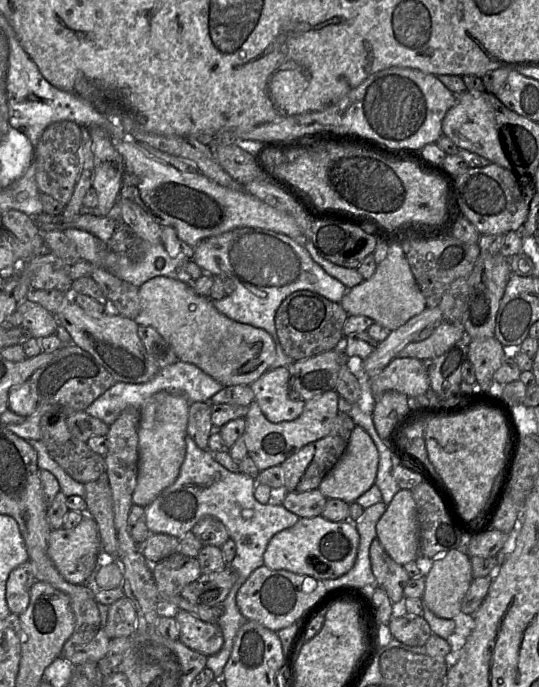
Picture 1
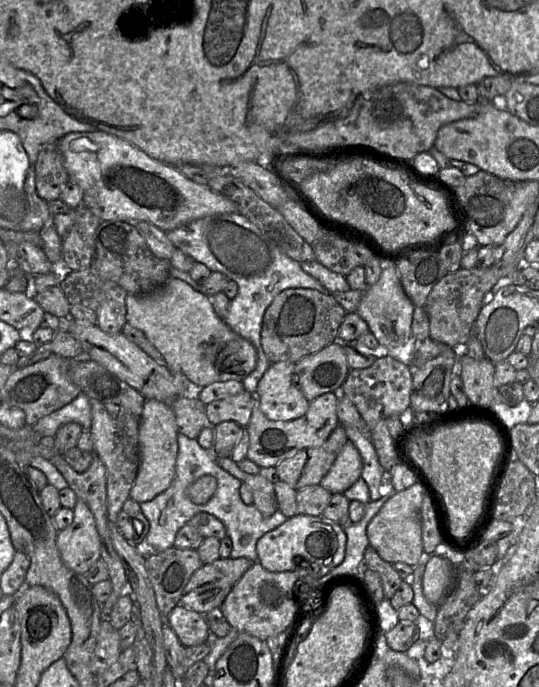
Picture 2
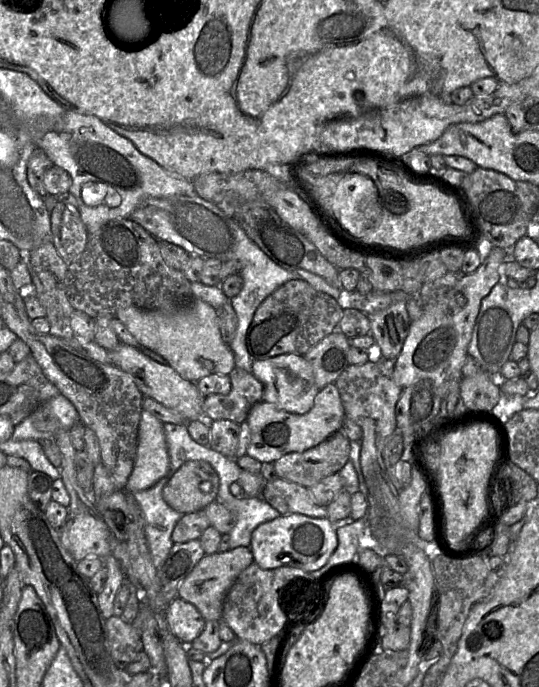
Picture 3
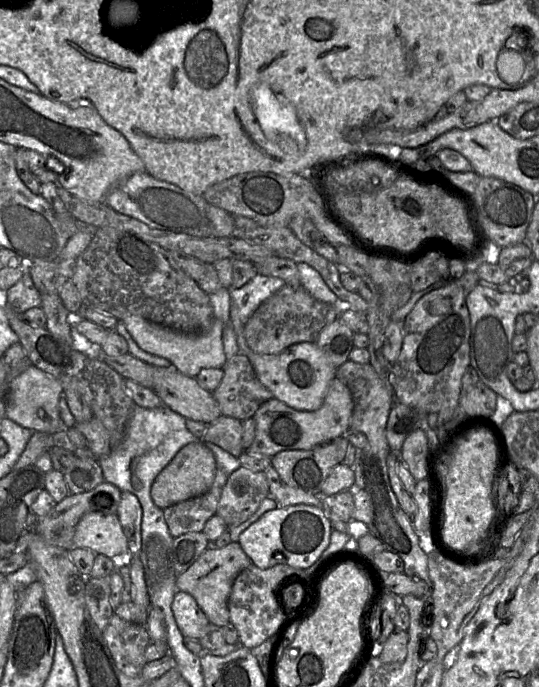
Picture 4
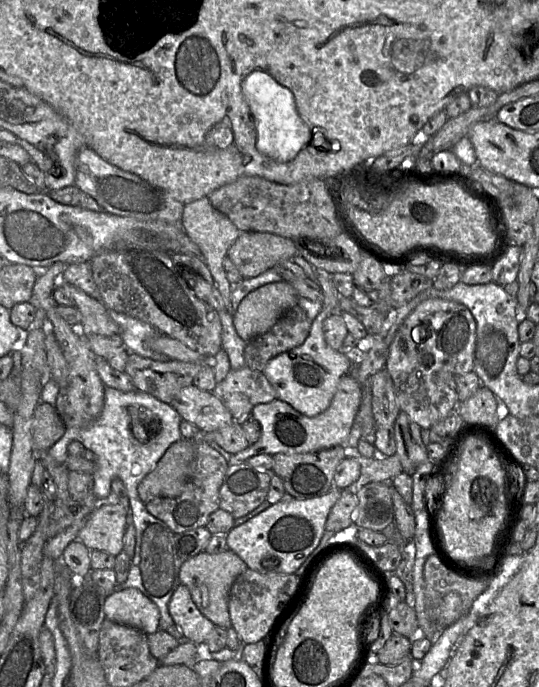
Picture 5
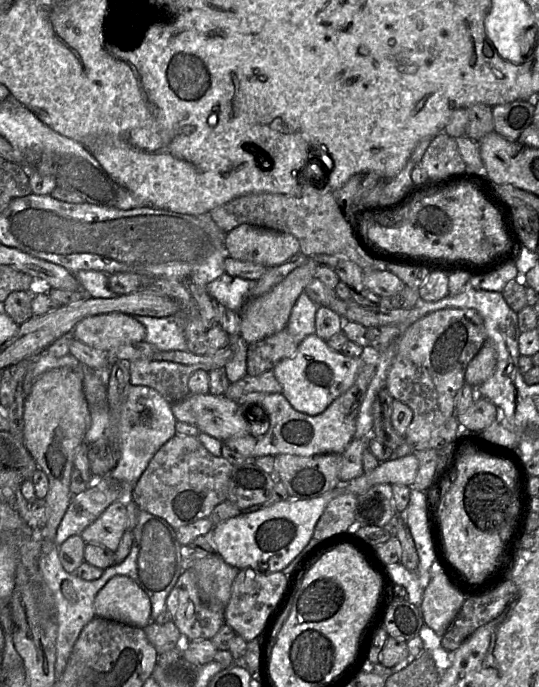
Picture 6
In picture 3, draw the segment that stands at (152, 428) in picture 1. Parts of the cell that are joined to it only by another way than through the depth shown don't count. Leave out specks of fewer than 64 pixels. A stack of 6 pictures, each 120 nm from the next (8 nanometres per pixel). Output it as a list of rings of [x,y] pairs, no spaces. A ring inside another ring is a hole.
[[[141,412],[136,458],[125,488],[127,493],[149,489],[167,475],[170,460],[163,425],[150,412]]]

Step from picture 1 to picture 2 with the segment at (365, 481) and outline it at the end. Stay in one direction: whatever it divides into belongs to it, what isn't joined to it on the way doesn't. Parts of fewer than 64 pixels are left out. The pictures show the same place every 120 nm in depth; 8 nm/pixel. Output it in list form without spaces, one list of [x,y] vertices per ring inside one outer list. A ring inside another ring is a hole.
[[[347,441],[320,485],[332,494],[344,493],[361,477],[361,472],[360,454],[353,443]]]

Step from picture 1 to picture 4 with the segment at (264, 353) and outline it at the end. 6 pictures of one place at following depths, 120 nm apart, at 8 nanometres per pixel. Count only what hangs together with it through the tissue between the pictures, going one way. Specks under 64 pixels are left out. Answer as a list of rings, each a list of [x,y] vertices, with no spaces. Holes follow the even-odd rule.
[[[129,316],[122,320],[137,345],[147,353],[163,357],[185,376],[196,378],[199,372],[208,368],[223,368],[227,362],[222,333],[224,324],[215,319],[210,331],[203,336],[189,335],[150,322],[140,316]]]

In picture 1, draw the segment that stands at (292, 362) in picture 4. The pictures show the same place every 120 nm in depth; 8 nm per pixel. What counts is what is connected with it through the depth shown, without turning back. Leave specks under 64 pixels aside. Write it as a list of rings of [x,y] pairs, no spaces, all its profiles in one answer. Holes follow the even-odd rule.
[[[288,367],[267,370],[250,385],[263,415],[272,423],[295,420],[303,411],[305,401],[291,399]]]

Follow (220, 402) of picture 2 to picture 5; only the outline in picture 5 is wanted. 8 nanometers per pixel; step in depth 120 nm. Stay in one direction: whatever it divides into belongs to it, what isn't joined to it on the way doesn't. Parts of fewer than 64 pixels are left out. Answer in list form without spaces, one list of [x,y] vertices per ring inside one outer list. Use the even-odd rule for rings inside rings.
[[[248,366],[238,370],[231,369],[212,392],[229,410],[234,421],[240,424],[251,415],[257,404],[278,399],[276,390],[264,373]]]

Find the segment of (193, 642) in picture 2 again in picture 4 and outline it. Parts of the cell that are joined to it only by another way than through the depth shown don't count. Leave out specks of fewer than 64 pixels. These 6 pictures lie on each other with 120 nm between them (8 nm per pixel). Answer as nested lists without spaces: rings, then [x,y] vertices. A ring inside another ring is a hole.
[[[186,592],[175,593],[171,609],[183,637],[199,639],[205,627],[210,623],[195,599]]]

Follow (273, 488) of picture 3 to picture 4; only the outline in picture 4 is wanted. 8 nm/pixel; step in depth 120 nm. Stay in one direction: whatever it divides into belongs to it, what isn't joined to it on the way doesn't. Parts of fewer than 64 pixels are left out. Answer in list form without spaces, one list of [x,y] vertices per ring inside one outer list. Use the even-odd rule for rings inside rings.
[[[286,484],[281,485],[274,495],[269,495],[277,502],[279,507],[287,507],[292,505],[311,505],[320,508],[325,516],[331,521],[333,530],[348,534],[347,523],[342,522],[333,514],[329,500],[322,495],[307,493],[303,490],[296,489]]]

